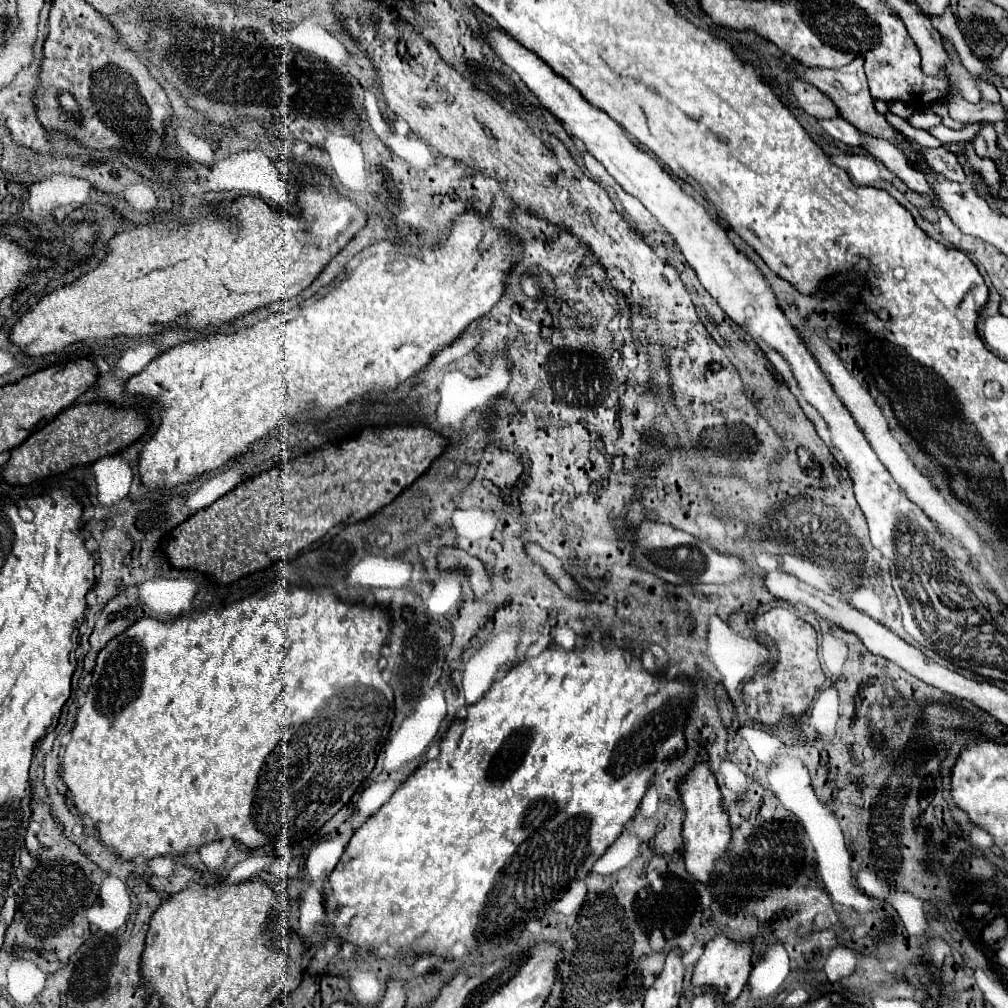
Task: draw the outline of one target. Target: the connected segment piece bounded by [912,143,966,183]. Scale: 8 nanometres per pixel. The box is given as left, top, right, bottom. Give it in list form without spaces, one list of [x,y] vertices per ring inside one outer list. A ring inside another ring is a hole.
[[[912,143],[912,145],[920,151],[920,155],[924,157],[924,161],[926,161],[926,165],[930,169],[934,169],[936,173],[940,173],[946,179],[956,181],[956,183],[964,183],[966,181],[966,173],[962,169],[958,157],[952,155],[948,149],[944,149],[944,147],[938,147],[938,149],[922,149],[916,143]]]

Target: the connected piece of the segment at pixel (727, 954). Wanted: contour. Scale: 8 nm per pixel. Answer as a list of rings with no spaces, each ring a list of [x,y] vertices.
[[[718,935],[706,943],[704,955],[698,959],[694,967],[694,977],[692,983],[700,987],[712,987],[716,989],[724,1001],[734,1001],[740,991],[744,989],[748,977],[752,971],[752,943],[734,943],[724,935]]]

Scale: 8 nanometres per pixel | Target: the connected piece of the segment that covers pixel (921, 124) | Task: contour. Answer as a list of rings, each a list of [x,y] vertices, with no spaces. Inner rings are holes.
[[[926,109],[926,111],[916,111],[910,119],[908,119],[914,127],[918,127],[918,129],[928,129],[928,127],[934,127],[934,125],[938,125],[940,123],[940,117],[932,111],[932,109]]]

